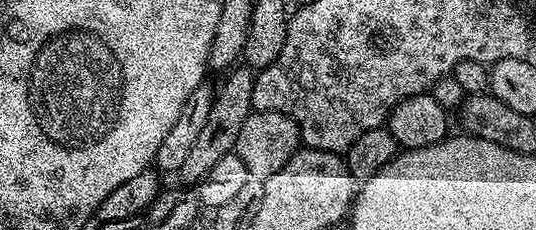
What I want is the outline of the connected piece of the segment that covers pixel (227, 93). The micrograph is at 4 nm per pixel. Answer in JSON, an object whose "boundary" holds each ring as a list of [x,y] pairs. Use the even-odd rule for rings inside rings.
{"boundary":[[[235,67],[226,74],[227,77],[220,83],[219,89],[214,90],[209,107],[209,116],[203,130],[193,142],[185,163],[181,163],[177,174],[178,180],[198,183],[225,155],[232,152],[237,143],[237,135],[241,135],[241,127],[245,119],[253,112],[253,87],[255,86],[256,74],[246,67]]]}

